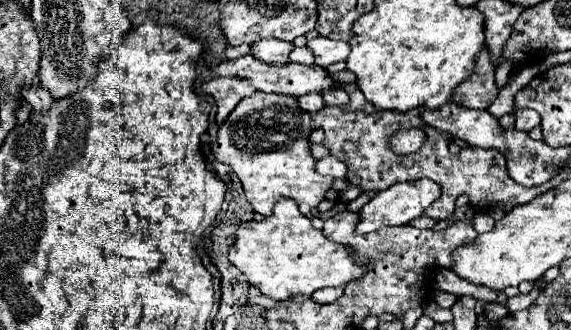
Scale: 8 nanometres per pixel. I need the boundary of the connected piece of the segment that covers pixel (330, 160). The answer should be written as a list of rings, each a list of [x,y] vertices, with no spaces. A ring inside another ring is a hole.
[[[326,156],[326,158],[318,160],[316,168],[322,176],[332,176],[332,178],[346,178],[346,174],[348,174],[346,172],[348,166],[344,162],[340,162],[336,156]]]

